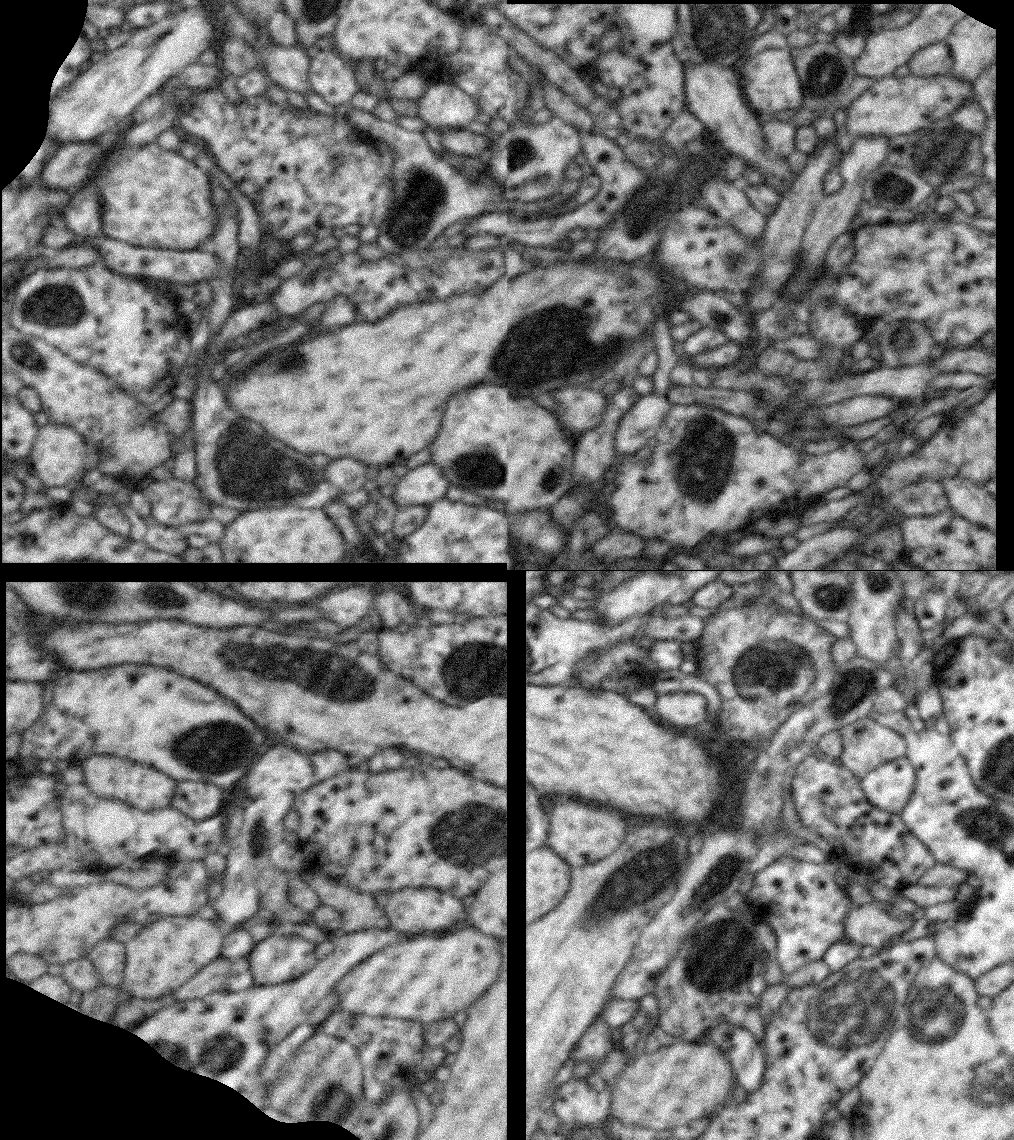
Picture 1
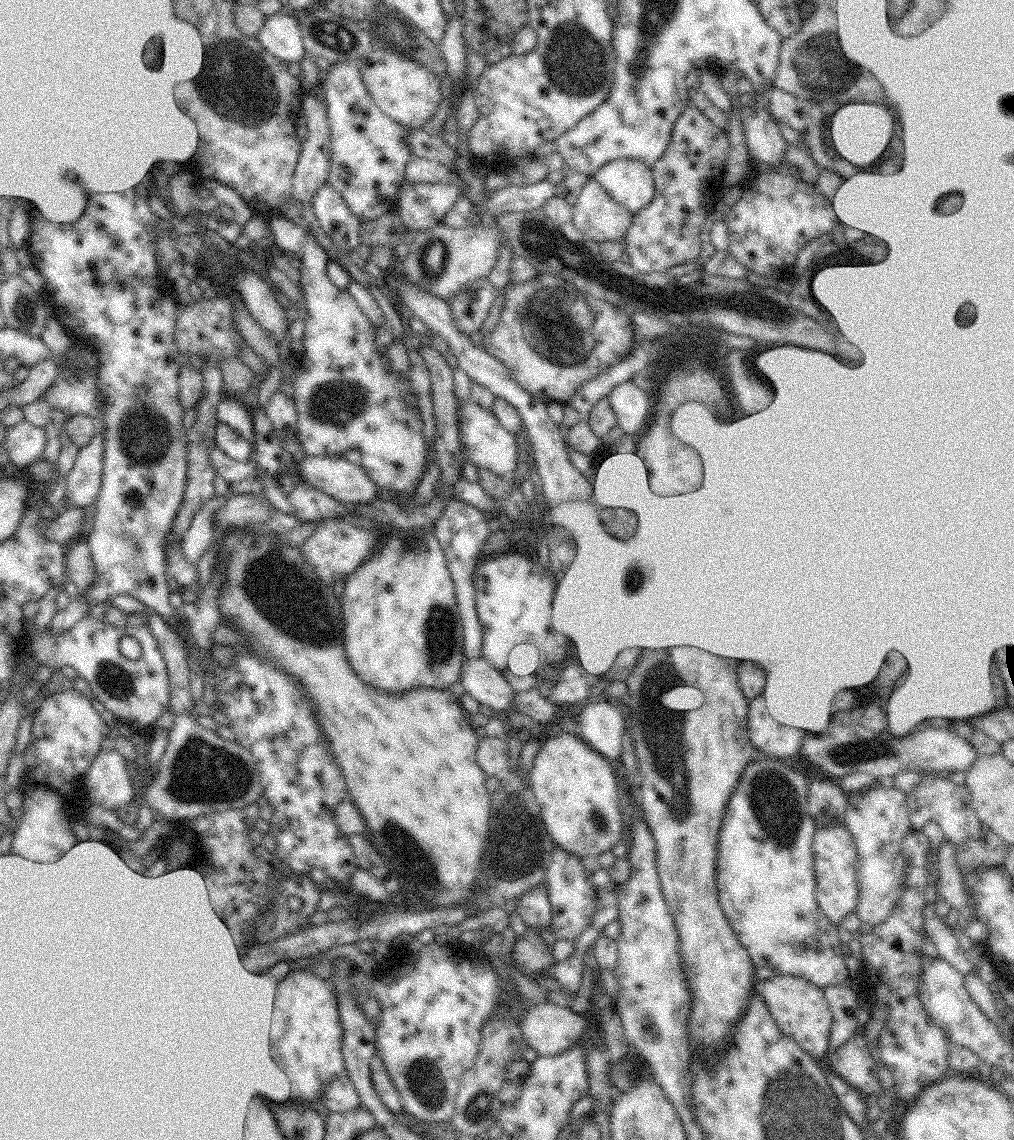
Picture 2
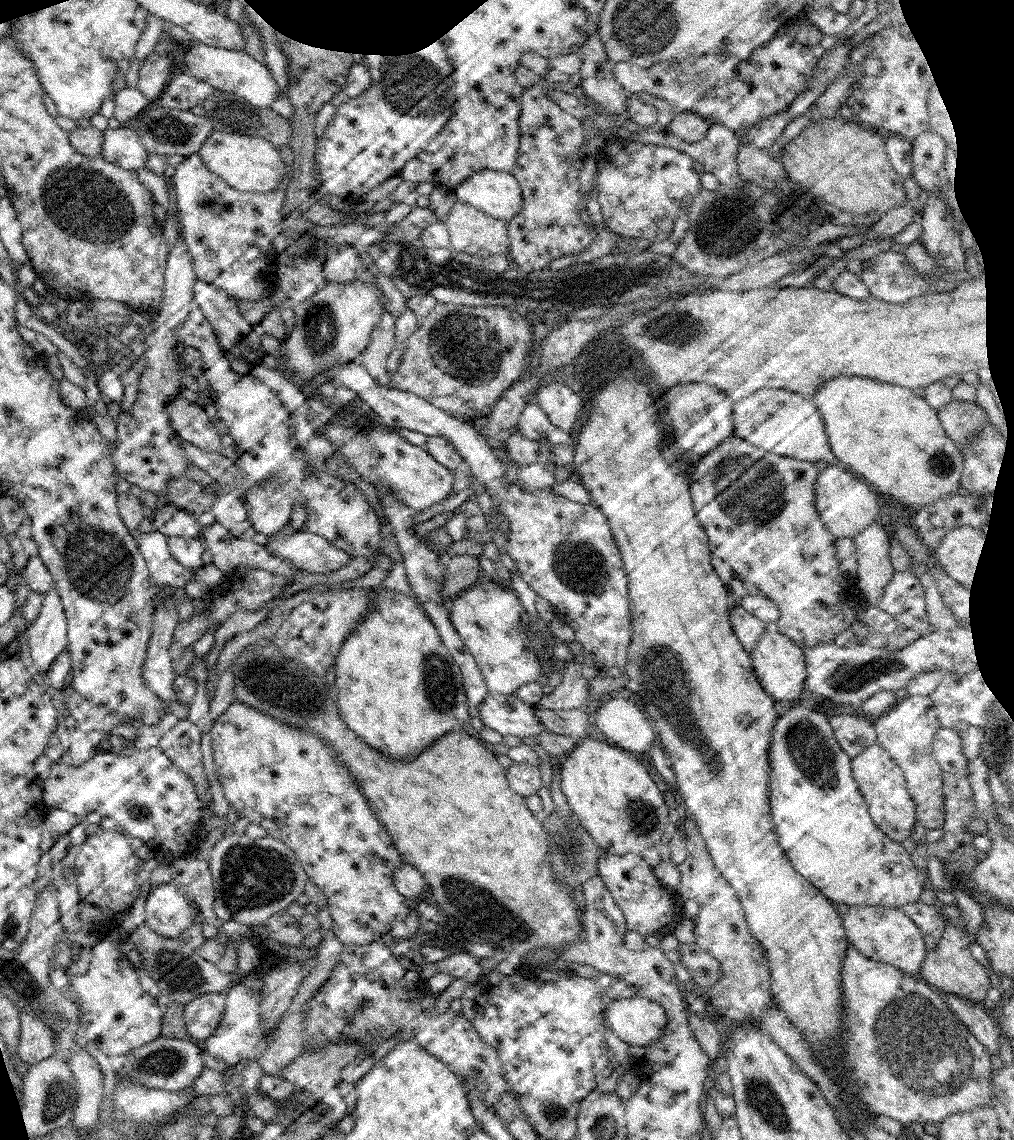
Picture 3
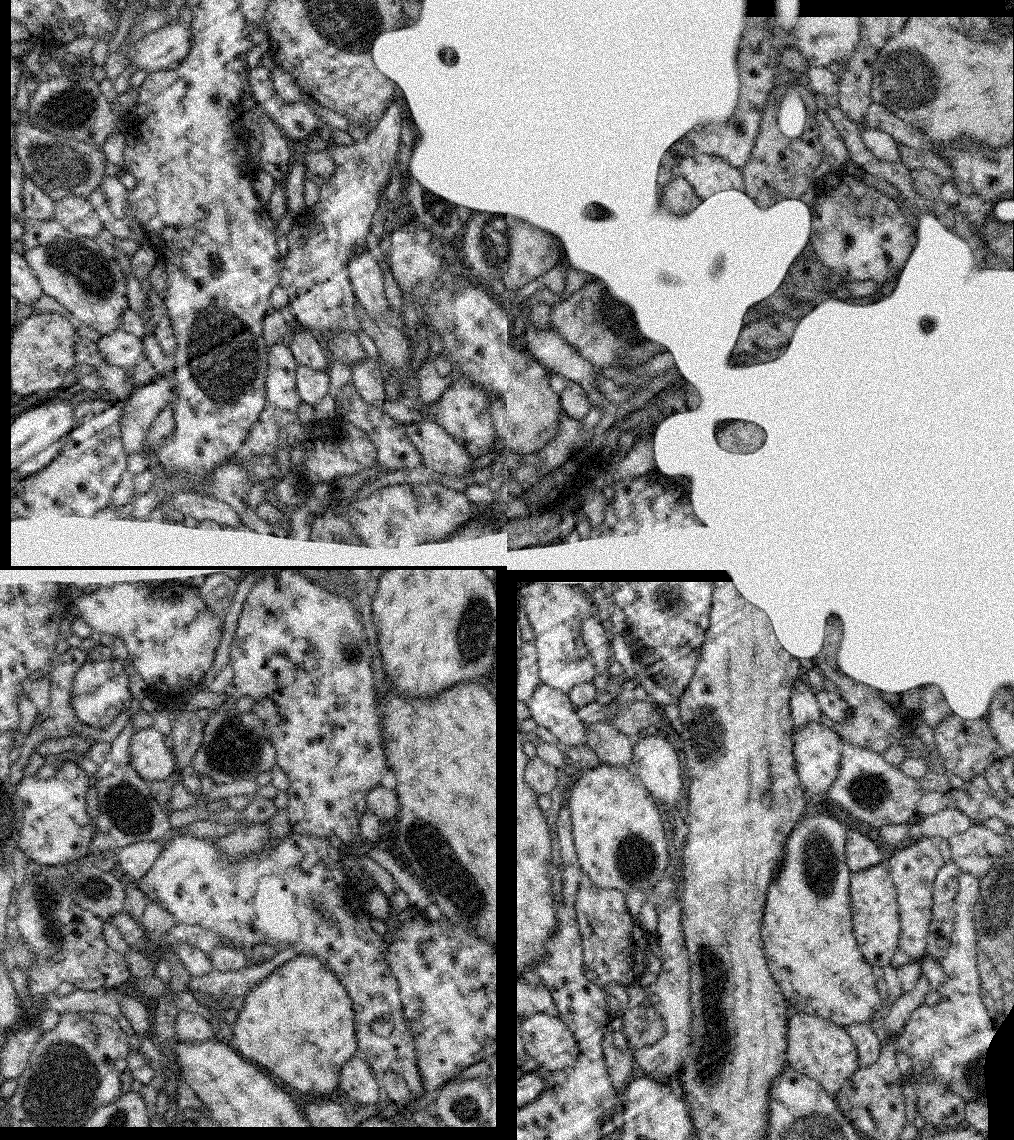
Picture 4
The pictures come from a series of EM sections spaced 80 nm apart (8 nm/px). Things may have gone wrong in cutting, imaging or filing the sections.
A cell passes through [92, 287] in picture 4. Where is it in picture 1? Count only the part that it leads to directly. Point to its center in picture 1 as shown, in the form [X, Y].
[892, 107]

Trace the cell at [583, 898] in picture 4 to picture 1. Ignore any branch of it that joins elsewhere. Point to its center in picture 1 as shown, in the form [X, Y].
[173, 502]

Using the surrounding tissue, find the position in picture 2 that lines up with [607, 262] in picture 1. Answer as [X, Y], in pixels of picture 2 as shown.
[189, 560]

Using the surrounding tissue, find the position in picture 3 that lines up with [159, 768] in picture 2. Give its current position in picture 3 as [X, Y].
[207, 882]

